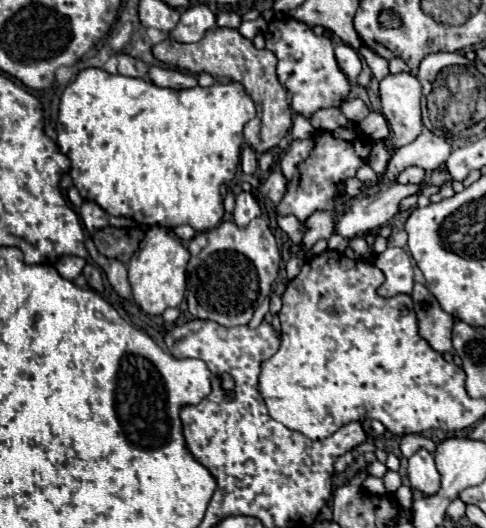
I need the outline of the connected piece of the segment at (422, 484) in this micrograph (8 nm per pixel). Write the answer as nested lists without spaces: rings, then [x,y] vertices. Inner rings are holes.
[[[418,450],[410,460],[410,484],[425,495],[436,494],[441,487],[441,477],[428,450]]]

